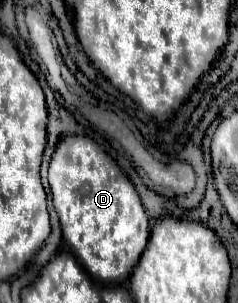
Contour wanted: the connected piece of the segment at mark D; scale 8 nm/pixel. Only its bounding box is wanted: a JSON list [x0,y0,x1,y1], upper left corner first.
[49,137,149,279]

